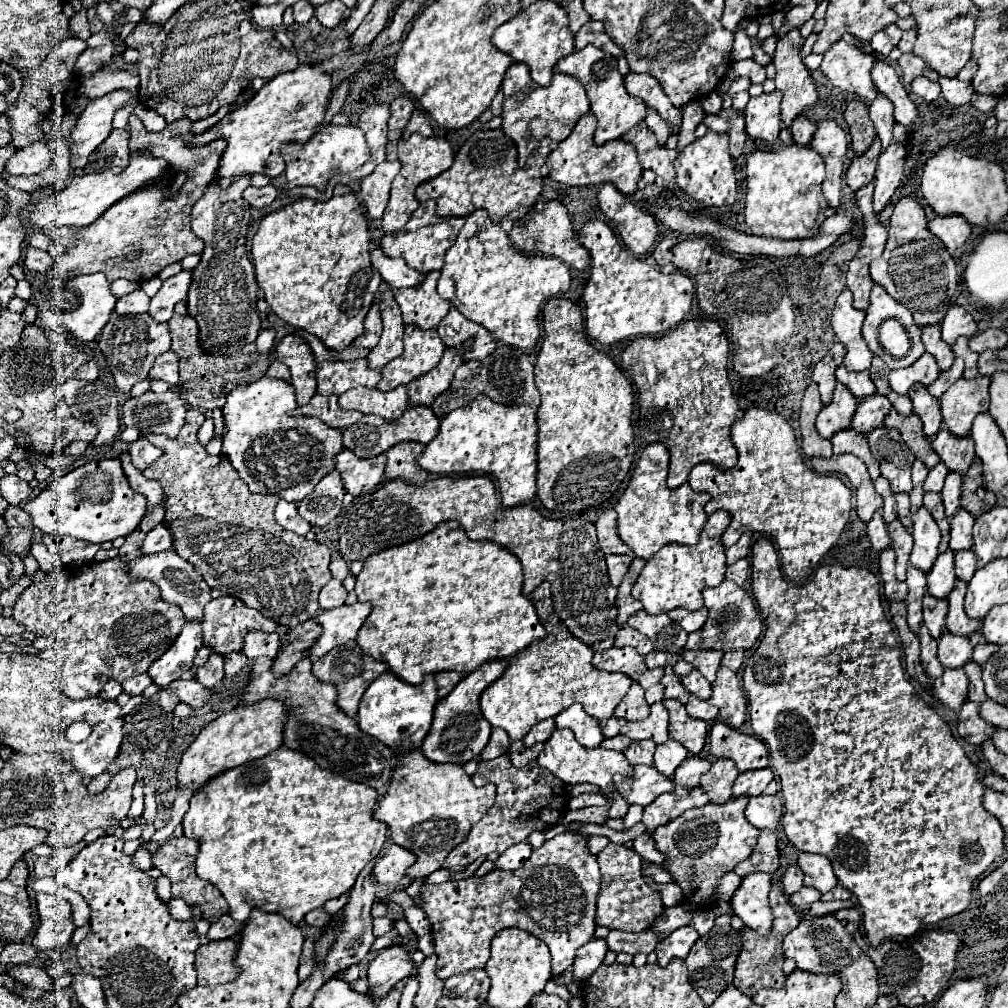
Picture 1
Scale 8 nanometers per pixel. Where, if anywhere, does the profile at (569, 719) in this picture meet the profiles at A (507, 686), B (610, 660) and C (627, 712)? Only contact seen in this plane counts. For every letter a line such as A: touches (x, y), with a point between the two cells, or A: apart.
A: touches (583, 709)
B: apart
C: apart

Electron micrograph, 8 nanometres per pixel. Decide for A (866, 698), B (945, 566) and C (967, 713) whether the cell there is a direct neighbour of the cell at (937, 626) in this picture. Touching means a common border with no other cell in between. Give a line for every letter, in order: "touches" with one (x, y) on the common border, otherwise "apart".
A: apart
B: touches (935, 596)
C: apart

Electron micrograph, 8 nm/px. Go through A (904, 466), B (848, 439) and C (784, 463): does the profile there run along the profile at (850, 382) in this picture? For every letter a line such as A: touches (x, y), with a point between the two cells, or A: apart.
A: apart
B: apart
C: apart

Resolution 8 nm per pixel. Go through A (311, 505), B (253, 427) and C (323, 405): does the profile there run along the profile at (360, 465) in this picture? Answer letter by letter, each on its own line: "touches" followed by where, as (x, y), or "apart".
A: touches (341, 479)
B: touches (334, 459)
C: apart

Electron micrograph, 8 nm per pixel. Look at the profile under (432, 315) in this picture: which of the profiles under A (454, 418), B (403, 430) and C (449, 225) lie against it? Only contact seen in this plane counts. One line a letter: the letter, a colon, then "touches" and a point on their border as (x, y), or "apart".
A: apart
B: apart
C: touches (432, 270)

